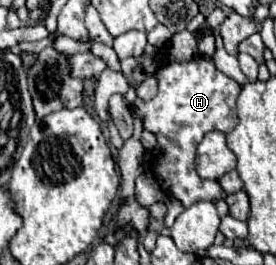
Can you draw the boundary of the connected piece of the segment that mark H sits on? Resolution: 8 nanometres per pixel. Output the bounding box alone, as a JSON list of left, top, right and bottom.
[135,57,241,207]

